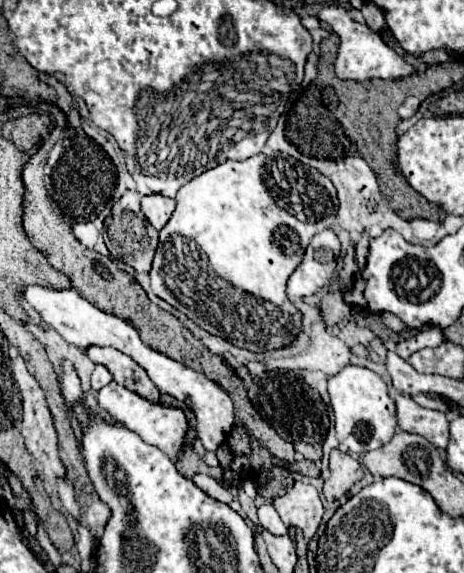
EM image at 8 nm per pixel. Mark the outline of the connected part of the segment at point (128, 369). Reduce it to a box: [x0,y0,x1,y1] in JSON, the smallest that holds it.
[83,346,159,402]

